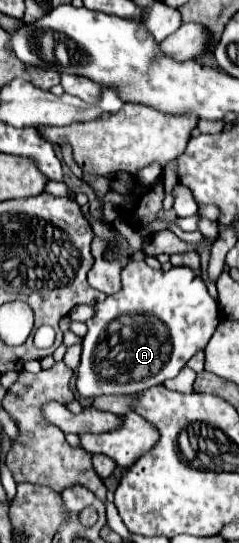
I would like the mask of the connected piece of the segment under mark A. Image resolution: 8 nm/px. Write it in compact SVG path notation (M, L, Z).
M133 261L133 265L127 265L123 269L121 291L109 295L103 303L97 303L95 309L97 315L87 321L89 331L83 339L83 355L77 371L77 389L87 401L101 395L125 393L125 389L149 389L175 377L197 351L205 349L221 321L217 301L209 295L203 279L199 279L189 267L173 267L171 271L161 273L151 269L145 261Z

